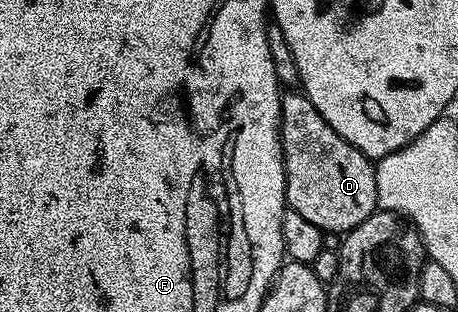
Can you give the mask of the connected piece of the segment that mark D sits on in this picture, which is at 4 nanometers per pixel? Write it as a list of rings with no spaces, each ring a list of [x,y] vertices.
[[[287,92],[280,97],[279,103],[279,138],[283,142],[288,207],[301,212],[305,220],[317,224],[317,228],[326,233],[346,235],[378,207],[375,162],[337,136],[306,94]]]

